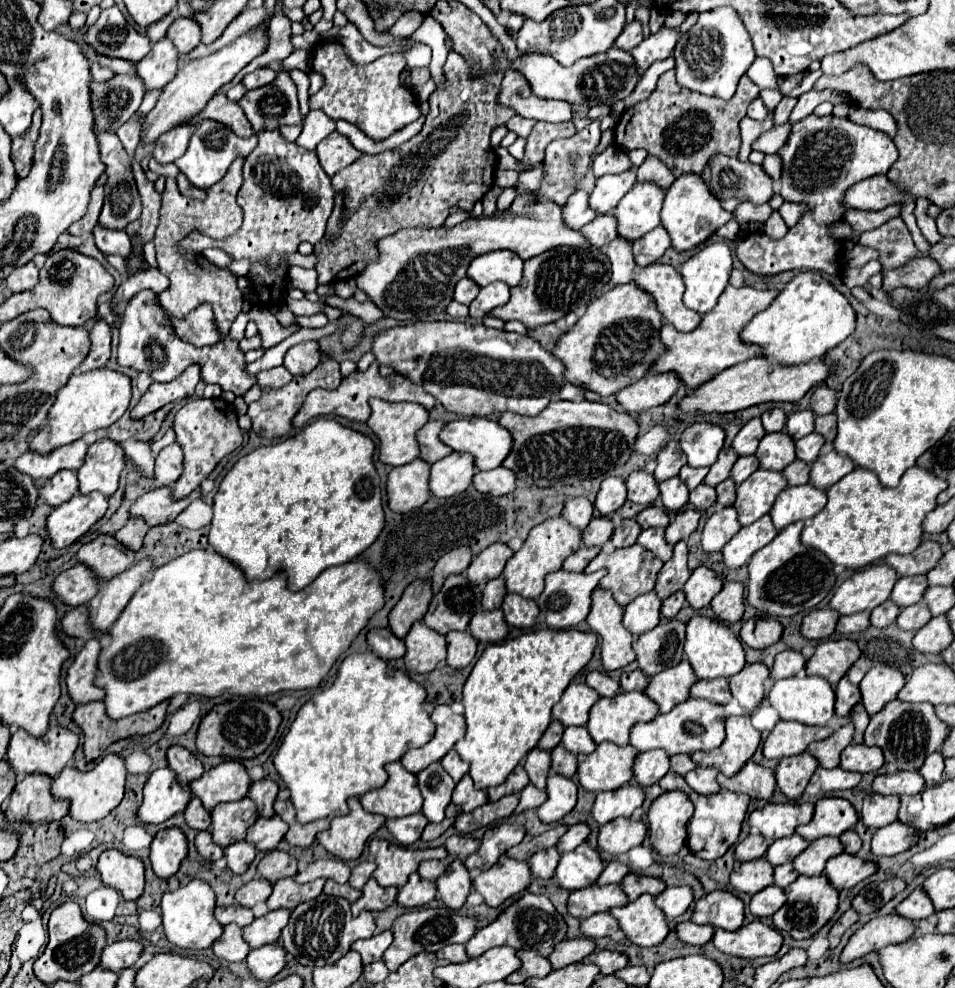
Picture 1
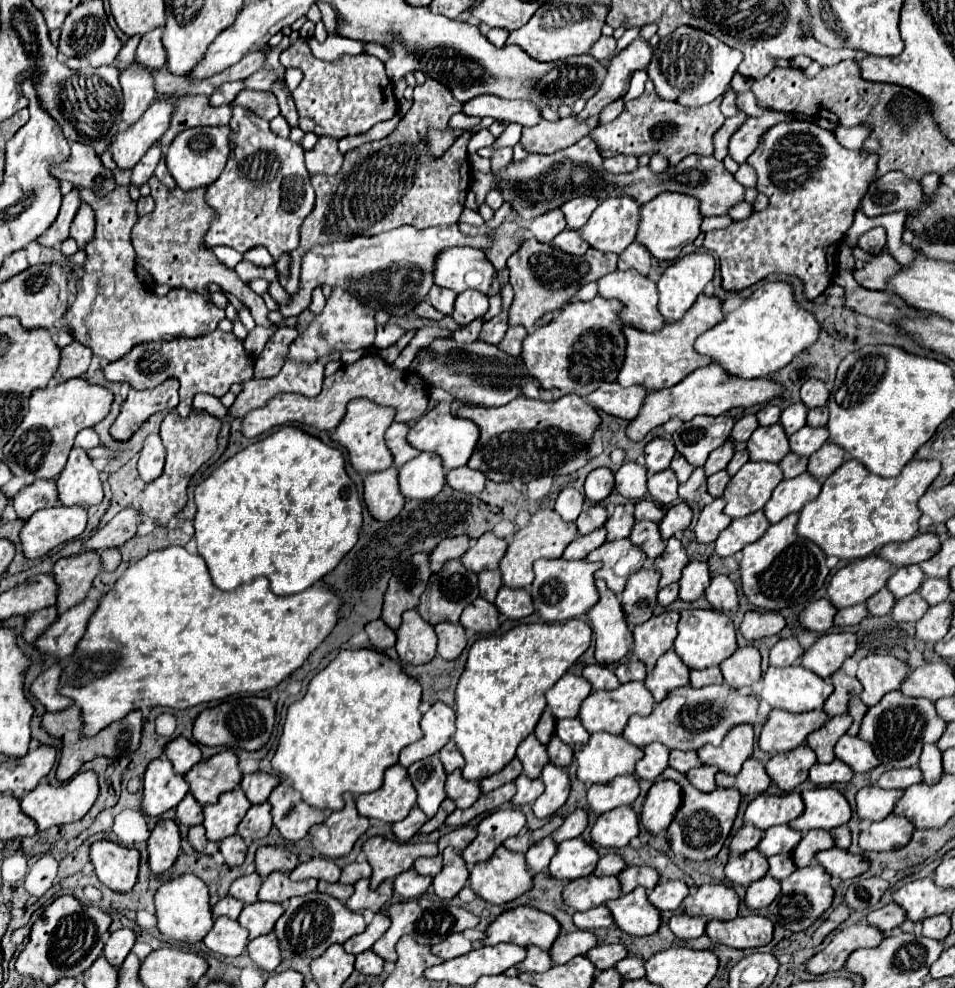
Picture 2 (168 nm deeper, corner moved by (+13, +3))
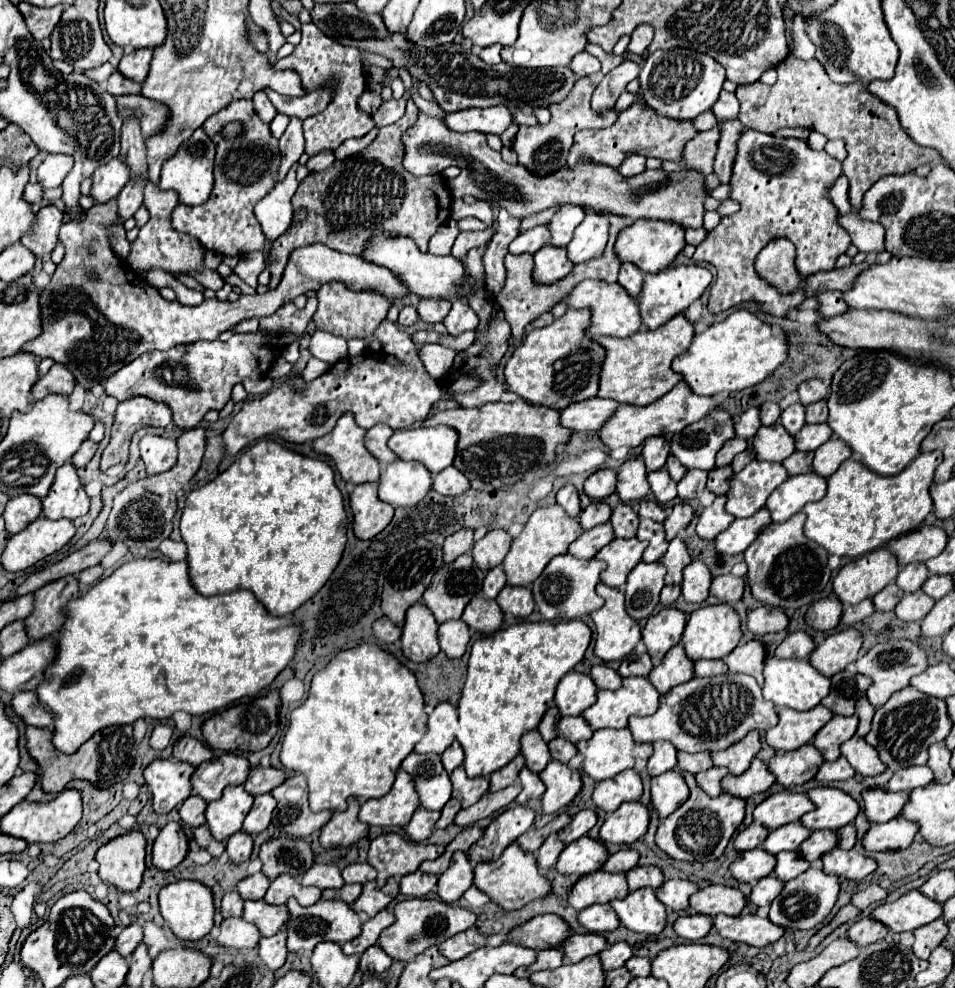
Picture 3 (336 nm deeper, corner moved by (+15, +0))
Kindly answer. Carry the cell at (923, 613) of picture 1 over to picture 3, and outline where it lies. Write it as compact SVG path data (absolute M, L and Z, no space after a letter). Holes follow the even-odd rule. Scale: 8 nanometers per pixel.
M917 590L903 596L903 600L895 608L895 614L905 622L919 622L925 618L925 614L929 614L933 604L935 602L923 590Z

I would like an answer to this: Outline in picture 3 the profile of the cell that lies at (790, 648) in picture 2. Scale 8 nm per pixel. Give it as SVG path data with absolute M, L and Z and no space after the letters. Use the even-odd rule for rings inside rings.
M793 632L789 634L775 650L775 656L777 658L783 658L783 660L789 660L789 658L797 658L797 660L805 660L809 658L809 654L813 652L815 644L813 640L805 634L805 632Z

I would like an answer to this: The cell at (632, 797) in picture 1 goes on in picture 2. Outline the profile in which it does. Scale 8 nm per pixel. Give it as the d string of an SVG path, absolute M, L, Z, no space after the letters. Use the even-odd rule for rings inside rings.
M635 775L615 777L607 785L591 785L587 791L589 807L595 813L607 813L621 805L631 805L639 795L639 783Z

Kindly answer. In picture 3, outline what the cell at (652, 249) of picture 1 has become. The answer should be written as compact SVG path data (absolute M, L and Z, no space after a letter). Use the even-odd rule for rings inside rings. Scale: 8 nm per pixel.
M623 262L621 270L619 270L619 280L617 282L621 286L625 286L631 296L639 296L641 294L641 284L643 284L643 272L635 264Z

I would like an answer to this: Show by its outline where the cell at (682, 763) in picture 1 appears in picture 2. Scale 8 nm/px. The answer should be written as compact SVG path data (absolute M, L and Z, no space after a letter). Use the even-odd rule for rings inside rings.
M673 749L673 751L671 751L671 761L669 761L669 765L671 765L673 769L677 769L679 773L687 773L689 769L699 767L699 765L703 765L703 763L699 761L697 751L679 751L679 749Z

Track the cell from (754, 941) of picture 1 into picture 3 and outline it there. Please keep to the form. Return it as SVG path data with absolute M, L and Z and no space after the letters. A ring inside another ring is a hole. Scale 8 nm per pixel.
M757 914L747 916L717 916L713 922L713 928L733 942L743 942L749 946L767 946L777 942L783 936L783 928L769 922L767 918L761 918Z

